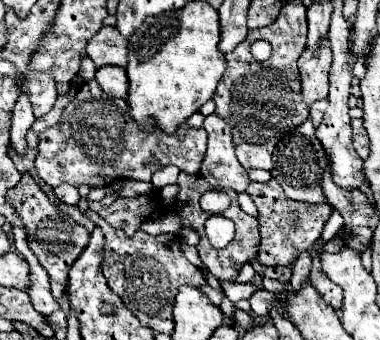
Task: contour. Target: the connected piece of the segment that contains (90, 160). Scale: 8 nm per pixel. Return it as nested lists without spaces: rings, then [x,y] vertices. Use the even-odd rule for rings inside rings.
[[[91,80],[79,88],[77,96],[63,110],[61,120],[55,126],[45,128],[39,134],[35,168],[37,168],[37,176],[51,188],[65,184],[65,182],[71,186],[87,184],[93,188],[93,186],[111,186],[113,182],[117,182],[117,178],[125,178],[125,180],[133,178],[133,180],[149,182],[155,170],[169,166],[169,164],[177,166],[183,172],[199,172],[205,150],[207,150],[207,132],[203,128],[189,128],[187,124],[183,124],[173,136],[165,136],[163,132],[157,132],[157,130],[143,132],[137,128],[137,124],[133,124],[127,102],[121,98],[105,96],[99,84]]]

